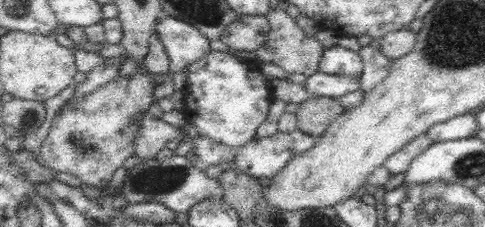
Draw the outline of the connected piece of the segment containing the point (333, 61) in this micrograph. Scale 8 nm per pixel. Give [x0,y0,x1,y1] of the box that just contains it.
[319,45,363,80]

